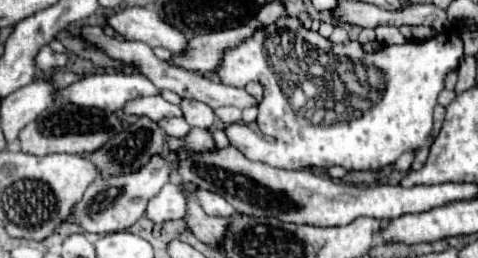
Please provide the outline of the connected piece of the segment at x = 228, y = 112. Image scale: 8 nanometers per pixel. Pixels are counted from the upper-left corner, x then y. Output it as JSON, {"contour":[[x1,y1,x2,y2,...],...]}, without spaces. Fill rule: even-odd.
{"contour":[[218,107,218,109,214,109,214,113,226,125,232,125,232,123,240,123,242,121,242,111,238,107]]}

